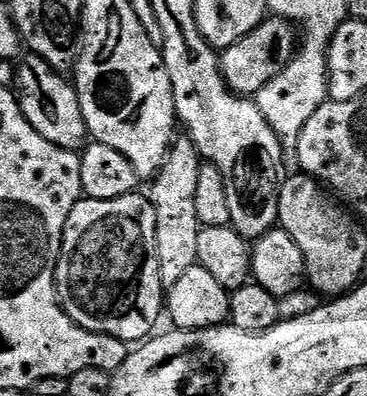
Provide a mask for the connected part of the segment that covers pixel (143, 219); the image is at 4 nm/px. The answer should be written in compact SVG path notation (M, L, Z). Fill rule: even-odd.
M139 192L128 193L118 199L109 201L94 201L91 199L81 199L70 211L70 219L66 219L66 227L62 235L62 251L56 264L56 293L60 296L60 303L65 311L86 331L95 333L105 333L111 337L116 337L120 341L129 343L140 343L153 332L156 320L162 317L166 309L166 282L160 278L160 260L158 259L158 247L156 246L156 216L151 200L147 196L140 197Z

